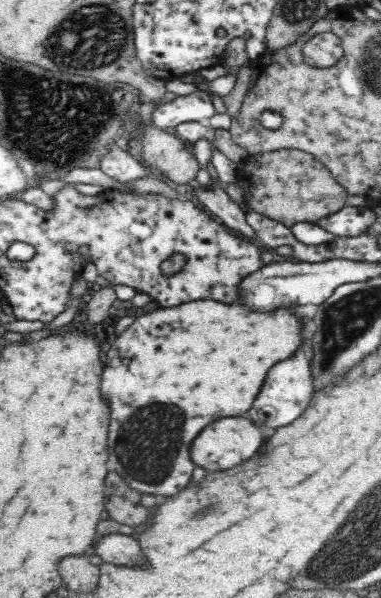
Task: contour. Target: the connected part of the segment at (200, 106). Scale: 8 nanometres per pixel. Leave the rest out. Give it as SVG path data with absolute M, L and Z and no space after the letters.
M200 87L189 95L177 95L171 101L156 104L156 109L151 115L151 124L159 130L172 131L180 122L206 123L216 114L211 100L211 93L204 87Z

